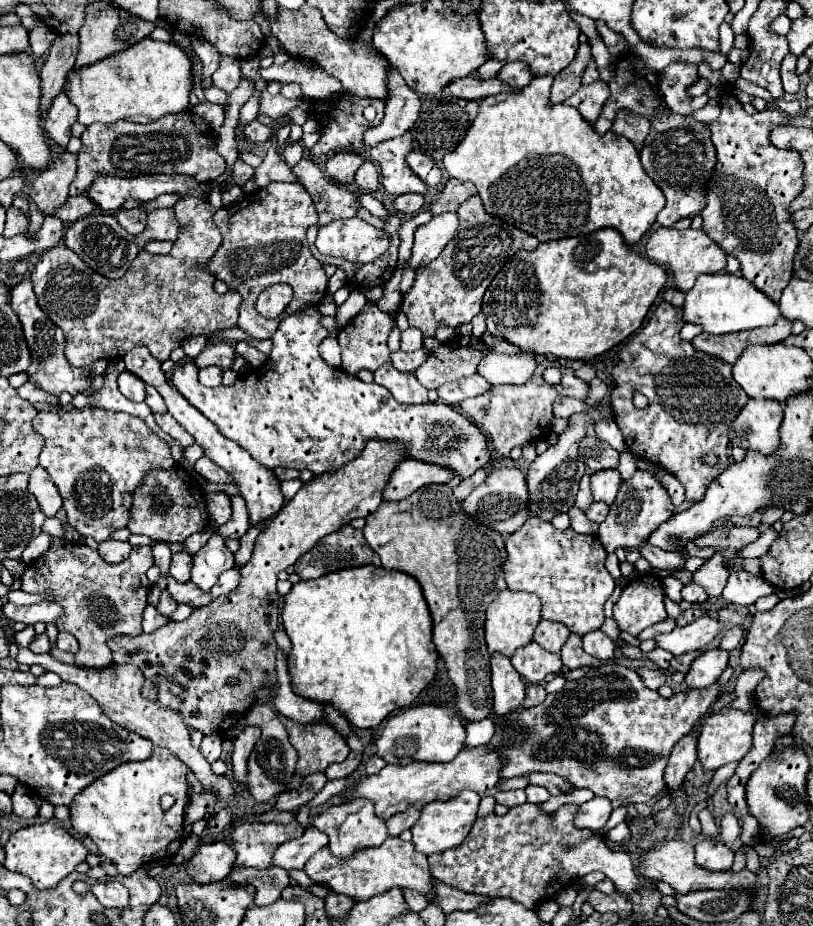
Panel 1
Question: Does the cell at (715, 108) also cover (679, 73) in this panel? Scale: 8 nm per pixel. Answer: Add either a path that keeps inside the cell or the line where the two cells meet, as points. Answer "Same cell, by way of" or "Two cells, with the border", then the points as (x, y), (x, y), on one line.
Two cells, with the border (691, 116), (694, 112), (701, 110), (703, 107), (705, 107), (710, 99)

